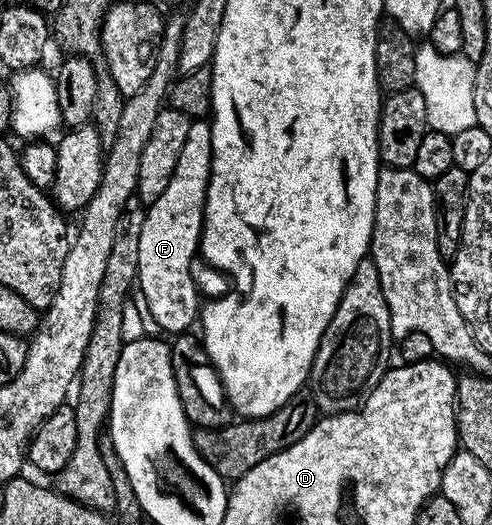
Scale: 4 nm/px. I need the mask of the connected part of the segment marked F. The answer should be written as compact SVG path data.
M191 120L188 127L188 139L184 139L184 151L180 151L180 159L176 163L176 171L168 183L164 195L156 203L146 209L144 231L140 231L140 263L138 264L137 283L143 288L144 299L148 303L148 311L155 326L162 328L163 334L177 335L187 332L190 324L200 317L198 293L194 290L194 281L190 278L190 264L200 249L202 239L202 221L206 210L206 192L212 167L212 131L209 120Z

